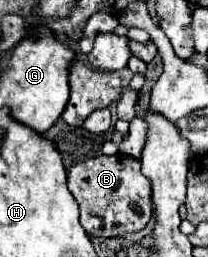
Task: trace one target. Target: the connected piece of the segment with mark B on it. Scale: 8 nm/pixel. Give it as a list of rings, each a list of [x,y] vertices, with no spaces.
[[[116,153],[112,157],[102,155],[94,157],[82,163],[76,163],[68,171],[68,189],[74,195],[74,199],[80,205],[80,223],[90,235],[102,235],[102,237],[112,237],[112,235],[128,235],[144,229],[148,221],[152,219],[152,181],[144,177],[140,161],[134,161],[134,157],[126,157],[122,153]]]

